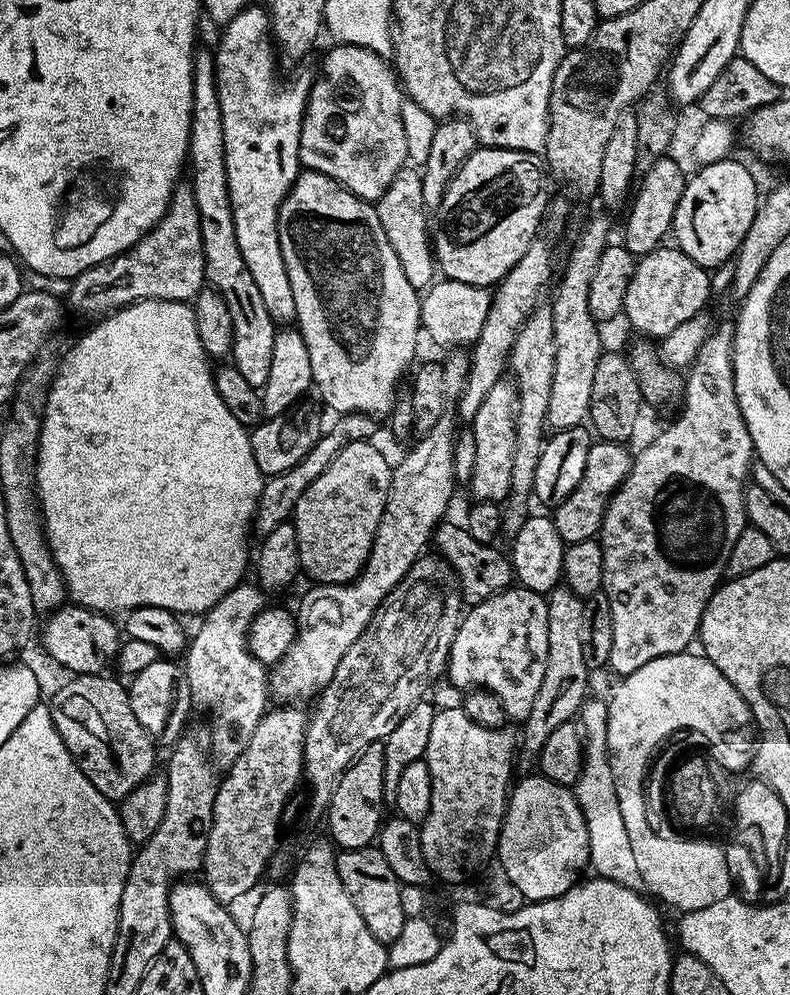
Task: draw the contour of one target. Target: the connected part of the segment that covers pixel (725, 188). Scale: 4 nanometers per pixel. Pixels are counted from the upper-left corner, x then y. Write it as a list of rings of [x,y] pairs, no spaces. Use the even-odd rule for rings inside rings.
[[[736,158],[705,164],[699,170],[701,172],[696,172],[693,176],[691,173],[687,177],[682,202],[678,202],[678,210],[674,214],[671,235],[674,237],[675,247],[686,253],[694,262],[701,264],[705,270],[719,269],[740,251],[742,238],[746,238],[746,230],[750,230],[750,222],[754,222],[758,207],[756,180],[752,177],[751,170],[746,165],[739,164]]]

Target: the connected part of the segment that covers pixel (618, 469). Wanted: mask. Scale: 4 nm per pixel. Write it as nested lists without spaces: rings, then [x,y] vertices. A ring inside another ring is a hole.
[[[593,443],[590,454],[586,456],[586,470],[582,474],[582,482],[578,482],[570,498],[566,498],[554,508],[556,529],[564,539],[565,545],[586,542],[599,533],[600,523],[604,520],[604,512],[608,509],[609,500],[632,468],[634,456],[626,449],[624,444]]]

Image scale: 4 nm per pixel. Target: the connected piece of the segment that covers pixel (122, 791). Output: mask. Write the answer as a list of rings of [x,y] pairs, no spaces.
[[[73,675],[53,694],[50,707],[54,726],[76,765],[107,800],[119,802],[157,771],[158,744],[134,718],[127,687],[108,675]]]

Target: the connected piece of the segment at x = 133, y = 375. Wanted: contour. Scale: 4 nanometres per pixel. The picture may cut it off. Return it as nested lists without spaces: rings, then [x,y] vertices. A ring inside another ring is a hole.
[[[140,300],[137,304],[129,304],[127,308],[113,311],[105,315],[101,324],[96,324],[68,353],[64,356],[64,361],[58,364],[55,369],[52,383],[48,390],[48,399],[44,402],[44,419],[40,422],[40,442],[38,445],[38,455],[36,458],[36,497],[40,500],[40,509],[44,511],[44,530],[48,533],[48,545],[52,548],[52,557],[56,560],[56,565],[60,568],[60,573],[64,576],[65,589],[70,593],[77,605],[82,608],[90,608],[93,612],[103,612],[105,614],[127,614],[134,608],[161,608],[170,610],[177,614],[184,612],[197,612],[203,614],[215,606],[222,597],[227,594],[237,584],[245,579],[244,567],[249,567],[250,552],[248,556],[248,528],[253,527],[256,515],[256,503],[262,494],[262,486],[265,477],[258,470],[258,462],[254,462],[254,450],[250,446],[250,432],[243,424],[230,414],[226,402],[220,396],[220,391],[216,389],[214,379],[214,368],[208,356],[204,352],[196,339],[196,310],[188,302],[157,302],[154,300]]]

